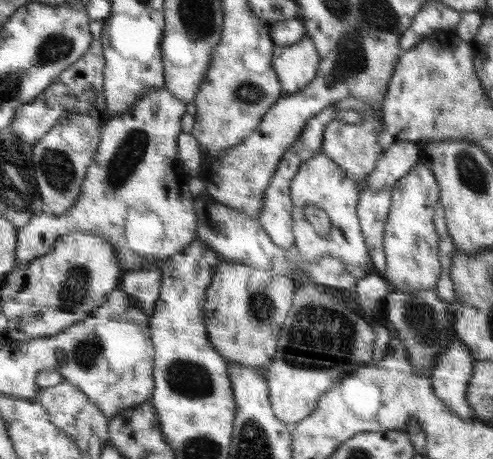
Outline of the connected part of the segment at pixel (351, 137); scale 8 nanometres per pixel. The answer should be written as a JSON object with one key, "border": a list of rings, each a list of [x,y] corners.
{"border":[[[352,95],[339,100],[332,105],[332,109],[338,109],[342,112],[343,110],[354,110],[358,111],[362,115],[362,122],[358,124],[346,124],[346,122],[340,122],[340,120],[334,120],[326,126],[324,130],[324,140],[321,148],[324,150],[324,154],[336,162],[340,166],[341,170],[350,179],[358,184],[363,184],[366,181],[368,174],[371,174],[376,166],[376,160],[382,156],[386,144],[389,145],[389,141],[392,138],[388,138],[384,143],[383,139],[378,140],[378,130],[380,130],[380,119],[376,115],[376,111],[366,103],[366,101],[354,97]]]}

